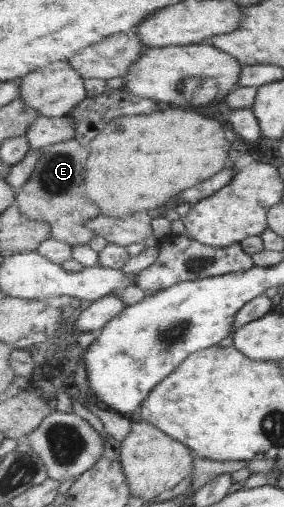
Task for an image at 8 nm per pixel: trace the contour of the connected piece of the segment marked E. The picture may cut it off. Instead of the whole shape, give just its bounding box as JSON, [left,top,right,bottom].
[16,140,102,246]

